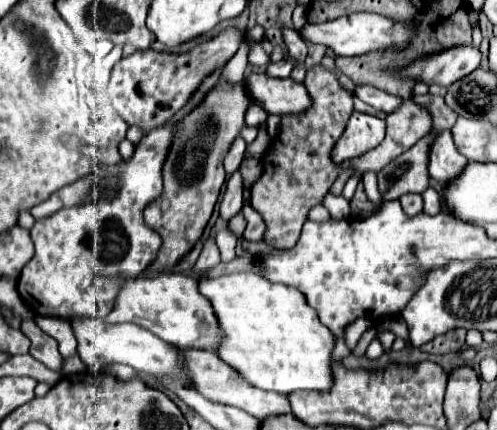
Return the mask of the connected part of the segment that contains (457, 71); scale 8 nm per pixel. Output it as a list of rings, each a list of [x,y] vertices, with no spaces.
[[[461,45],[437,55],[429,55],[413,63],[411,67],[405,67],[401,75],[447,87],[455,83],[457,79],[463,79],[465,75],[475,71],[479,63],[481,63],[481,51],[473,45]]]

